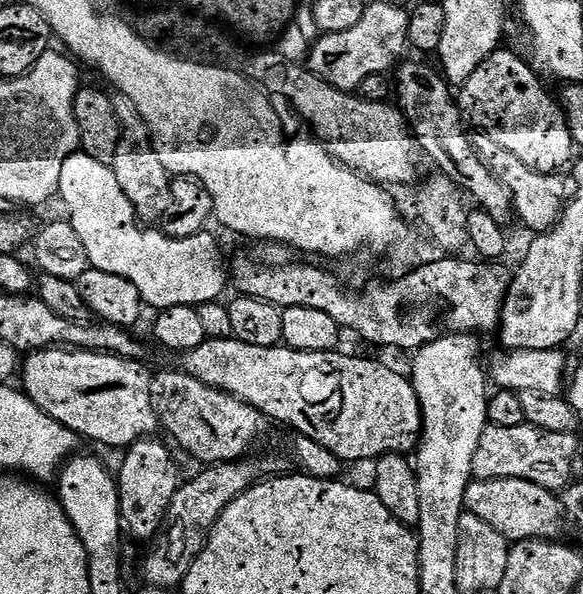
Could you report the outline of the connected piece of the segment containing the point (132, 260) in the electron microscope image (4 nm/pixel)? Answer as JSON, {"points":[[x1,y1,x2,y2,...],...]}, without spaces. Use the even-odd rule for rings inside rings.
{"points":[[82,151,71,154,65,163,58,166,59,193,67,207,71,226,84,244,92,268,120,275,129,279,140,291,146,306,172,311,176,308,200,307,206,303,218,302,229,287,229,263,227,265,220,243,211,231,198,233,183,240,168,236,162,230,144,227,138,222,133,205,119,186,112,166,93,159]]}

